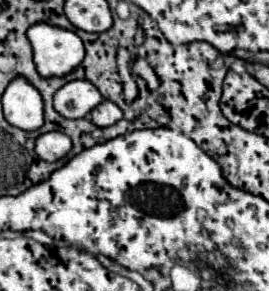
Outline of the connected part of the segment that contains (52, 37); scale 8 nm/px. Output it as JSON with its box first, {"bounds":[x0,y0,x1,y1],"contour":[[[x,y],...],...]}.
{"bounds":[28,24,84,78],"contour":[[[38,24],[28,30],[28,38],[34,50],[36,72],[42,78],[68,76],[84,60],[84,44],[70,30]]]}

